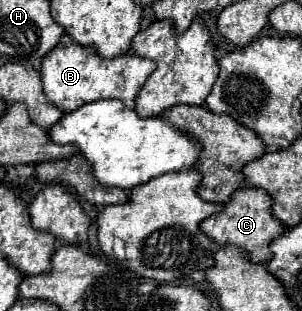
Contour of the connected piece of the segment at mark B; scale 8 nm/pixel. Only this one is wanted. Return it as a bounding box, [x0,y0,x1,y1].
[41,43,153,113]

